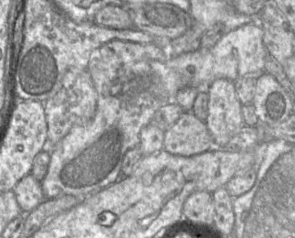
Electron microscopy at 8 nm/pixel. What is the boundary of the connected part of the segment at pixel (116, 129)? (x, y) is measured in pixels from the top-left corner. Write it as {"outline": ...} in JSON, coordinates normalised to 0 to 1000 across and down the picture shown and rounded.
{"outline":[[[376,168],[312,223],[295,294],[329,382],[325,471],[298,513],[251,525],[183,609],[159,727],[139,761],[153,836],[183,836],[227,815],[302,824],[407,752],[424,643],[437,626],[471,613],[478,542],[515,513],[529,466],[566,429],[532,403],[532,340],[512,286],[512,256],[559,261],[563,252],[556,214],[522,181],[471,185],[441,172]]]}

